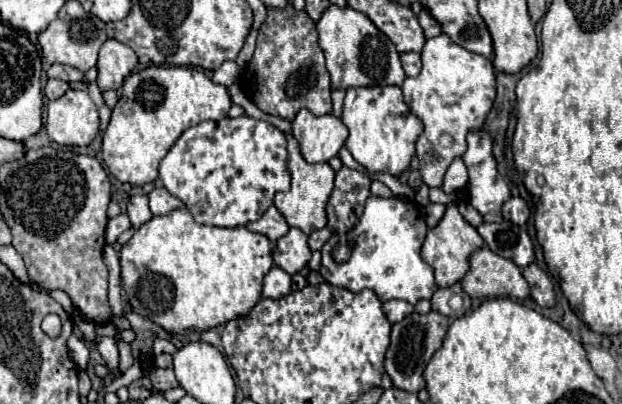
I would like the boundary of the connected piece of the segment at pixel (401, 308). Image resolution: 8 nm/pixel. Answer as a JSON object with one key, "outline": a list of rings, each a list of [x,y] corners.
{"outline":[[[385,301],[383,311],[391,323],[397,323],[399,319],[405,319],[407,315],[413,313],[413,305],[407,301]]]}

